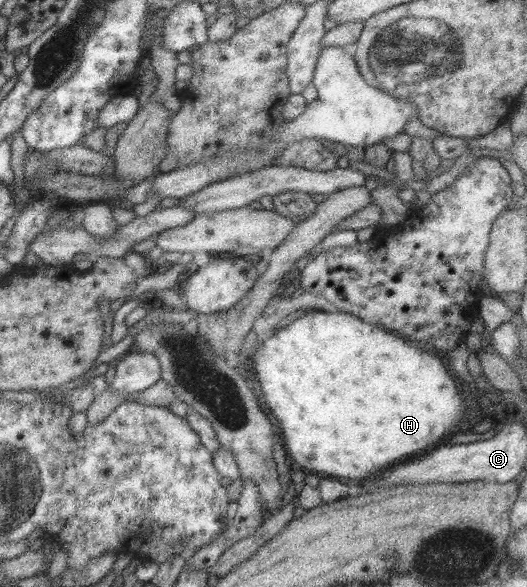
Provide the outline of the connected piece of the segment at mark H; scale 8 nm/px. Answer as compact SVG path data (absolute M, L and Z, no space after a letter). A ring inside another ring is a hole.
M306 311L286 320L286 326L278 326L272 336L264 340L261 347L252 350L251 375L256 392L264 398L266 406L274 414L280 423L284 451L288 454L289 462L294 468L301 470L308 469L311 472L324 472L337 479L343 478L346 481L351 479L368 478L372 474L380 474L396 464L402 464L418 458L418 454L424 454L428 448L434 448L434 444L443 444L447 437L454 435L460 428L460 420L466 416L466 408L462 405L462 396L456 389L456 382L453 374L447 366L444 356L436 354L428 348L416 346L416 344L398 336L396 333L367 324L350 313L328 313L323 311ZM261 351L260 356L254 356L254 352Z

